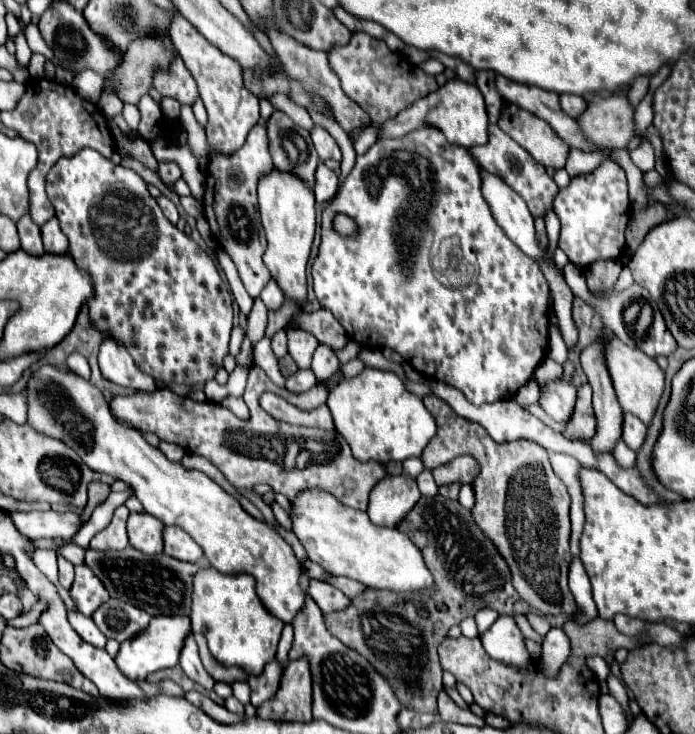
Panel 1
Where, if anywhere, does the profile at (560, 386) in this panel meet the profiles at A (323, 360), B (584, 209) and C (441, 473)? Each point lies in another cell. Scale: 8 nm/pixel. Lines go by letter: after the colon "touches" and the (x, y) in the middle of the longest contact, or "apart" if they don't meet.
A: apart
B: apart
C: apart

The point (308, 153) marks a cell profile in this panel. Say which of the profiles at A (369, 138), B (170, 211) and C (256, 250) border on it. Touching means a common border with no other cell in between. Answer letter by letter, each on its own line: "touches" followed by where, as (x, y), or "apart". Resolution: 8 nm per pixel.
A: apart
B: apart
C: touches (268, 144)

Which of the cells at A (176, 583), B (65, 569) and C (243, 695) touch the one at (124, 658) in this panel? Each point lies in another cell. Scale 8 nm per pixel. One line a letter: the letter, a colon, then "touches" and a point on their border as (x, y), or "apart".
A: touches (170, 615)
B: apart
C: apart

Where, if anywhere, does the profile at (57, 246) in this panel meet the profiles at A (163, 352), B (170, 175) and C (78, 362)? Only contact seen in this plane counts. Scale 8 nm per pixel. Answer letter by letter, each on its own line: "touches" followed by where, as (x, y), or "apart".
A: touches (63, 233)
B: apart
C: apart

